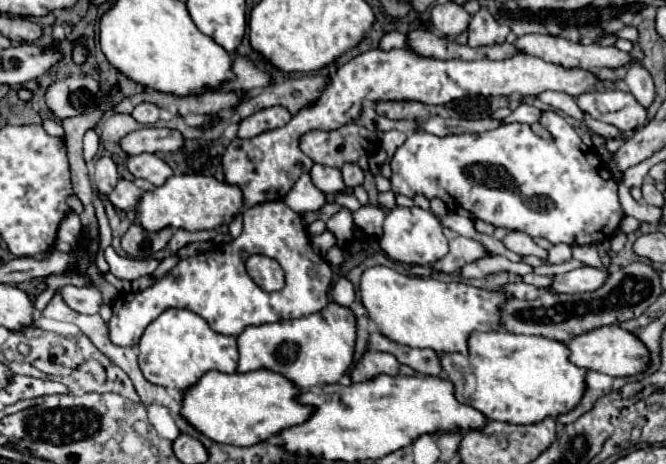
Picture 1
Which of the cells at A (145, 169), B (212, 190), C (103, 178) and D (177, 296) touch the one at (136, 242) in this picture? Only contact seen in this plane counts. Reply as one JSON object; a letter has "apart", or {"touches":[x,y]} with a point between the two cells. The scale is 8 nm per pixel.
{"A":"apart","B":{"touches":[153,231]},"C":"apart","D":"apart"}

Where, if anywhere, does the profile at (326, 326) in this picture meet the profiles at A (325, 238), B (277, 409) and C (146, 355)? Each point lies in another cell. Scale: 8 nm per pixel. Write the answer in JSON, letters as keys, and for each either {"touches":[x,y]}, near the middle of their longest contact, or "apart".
{"A":"apart","B":{"touches":[271,371]},"C":{"touches":[237,353]}}

